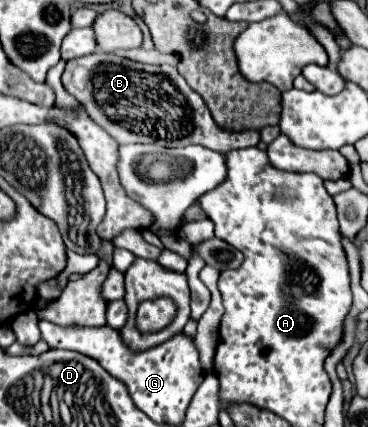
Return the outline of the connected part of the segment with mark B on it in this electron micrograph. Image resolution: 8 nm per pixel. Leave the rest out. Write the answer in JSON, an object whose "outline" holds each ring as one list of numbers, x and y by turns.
{"outline":[[89,54,83,58,69,60,63,72,63,86,69,94,73,94,85,108,87,114,103,128,107,130,113,138,117,138,119,144,157,144,157,146,189,146,189,144,199,144,217,152,231,152,247,146,257,146,259,144,259,130,243,130,243,132,229,132,211,118,211,112,207,110,205,114,205,102,203,98,189,88,189,84,183,80,183,76,177,72,173,66,149,66,149,64,139,64,115,54]]}

